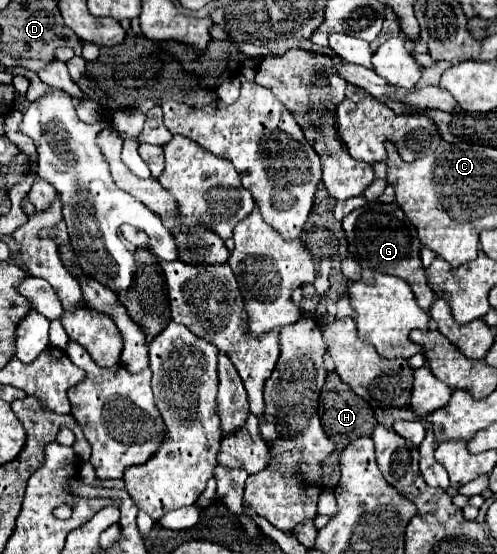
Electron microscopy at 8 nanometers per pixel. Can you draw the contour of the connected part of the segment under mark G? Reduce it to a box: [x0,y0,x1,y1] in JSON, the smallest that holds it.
[342,202,434,310]

